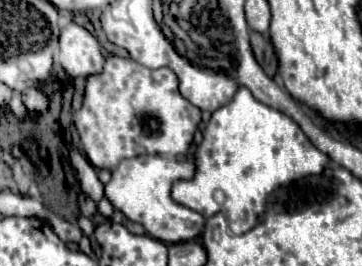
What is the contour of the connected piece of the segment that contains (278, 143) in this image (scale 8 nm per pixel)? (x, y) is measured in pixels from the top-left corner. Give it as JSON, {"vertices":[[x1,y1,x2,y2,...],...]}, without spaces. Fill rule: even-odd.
{"vertices":[[241,87,231,103,211,115,203,141,195,153,195,163,195,177,173,185,173,199,201,213,205,219,219,211,225,213,229,219,229,229,241,235,261,217,265,195,279,185,291,183,305,175,319,175,329,165,329,157,313,147,293,119,253,99,251,91],[219,193,223,195,221,203,217,203,215,197]]}

